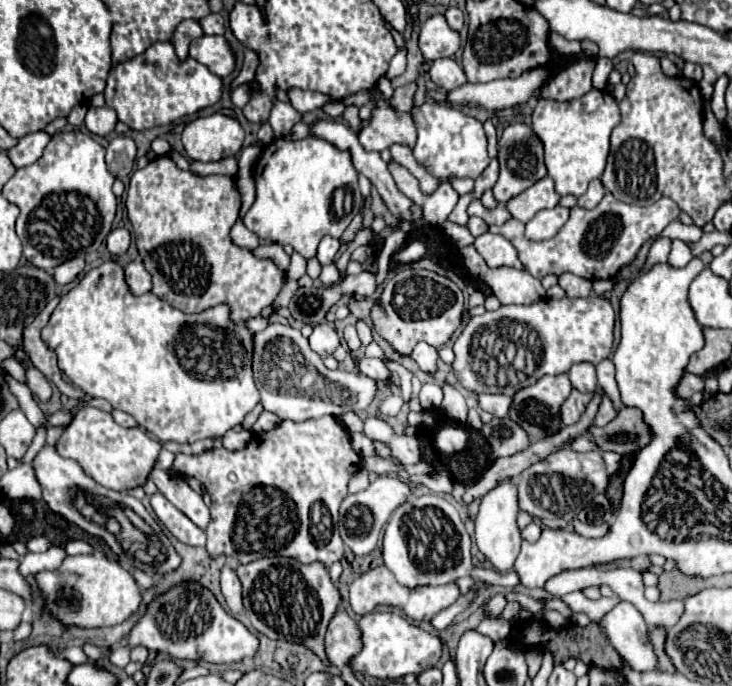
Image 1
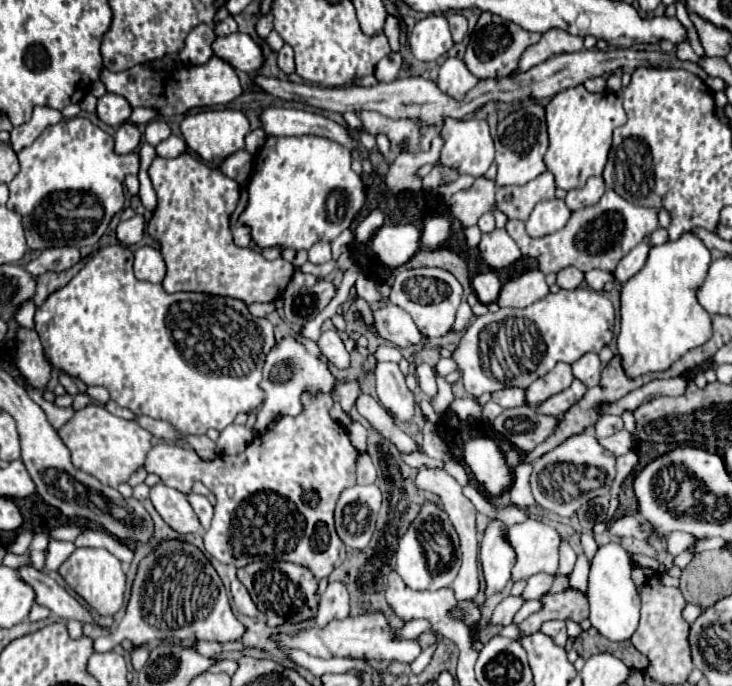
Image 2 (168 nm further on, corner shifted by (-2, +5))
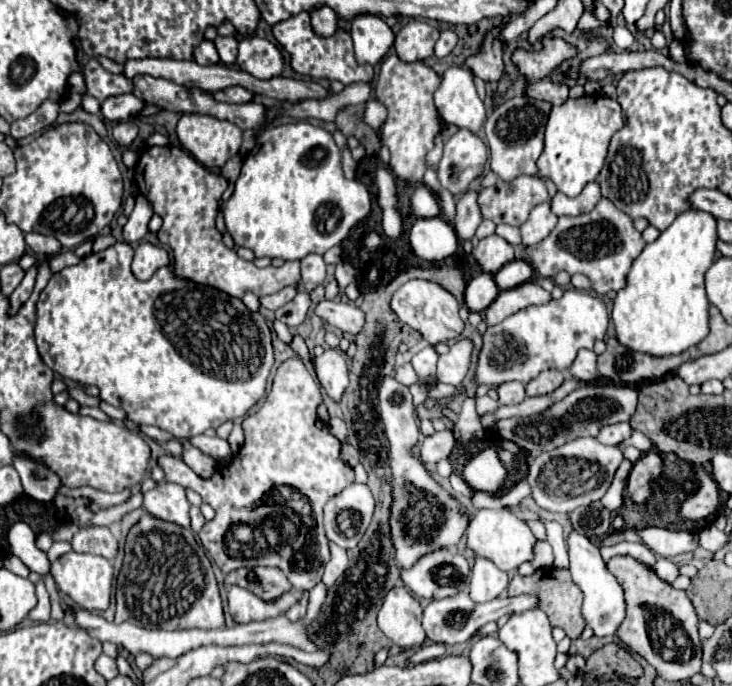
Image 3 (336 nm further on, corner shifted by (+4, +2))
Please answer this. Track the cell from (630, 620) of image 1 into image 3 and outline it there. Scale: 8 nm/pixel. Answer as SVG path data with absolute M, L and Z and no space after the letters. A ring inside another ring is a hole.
M571 531L567 535L567 547L569 547L569 571L573 575L573 581L581 587L585 601L583 601L583 617L587 625L595 631L597 637L605 635L615 635L619 623L625 617L625 599L623 599L623 589L617 583L617 579L607 571L605 561L601 559L599 547L595 547L585 535Z

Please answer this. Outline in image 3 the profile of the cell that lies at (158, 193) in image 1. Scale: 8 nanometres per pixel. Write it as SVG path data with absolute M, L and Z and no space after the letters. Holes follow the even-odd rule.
M173 145L145 147L135 165L135 183L139 191L149 199L155 213L163 219L157 237L161 243L173 249L177 277L191 279L201 285L211 285L229 293L231 297L243 297L245 291L253 291L257 297L263 297L301 281L299 261L285 261L277 269L259 269L223 245L221 233L215 227L215 217L217 203L227 189L227 179L205 169L185 149Z

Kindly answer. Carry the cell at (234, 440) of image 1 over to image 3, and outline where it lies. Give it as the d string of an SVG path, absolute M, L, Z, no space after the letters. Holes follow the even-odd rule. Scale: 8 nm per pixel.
M195 435L195 437L189 437L189 443L193 443L193 447L201 449L203 453L207 455L213 455L213 457L227 457L231 455L231 447L225 439L221 437L207 437L207 435Z

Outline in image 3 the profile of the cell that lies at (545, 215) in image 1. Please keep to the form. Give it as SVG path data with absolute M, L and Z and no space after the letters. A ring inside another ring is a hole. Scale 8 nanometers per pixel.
M549 203L537 205L537 207L531 211L529 219L521 225L523 245L525 245L525 247L537 245L539 241L543 241L543 239L553 231L555 225L557 225L557 215L551 213Z

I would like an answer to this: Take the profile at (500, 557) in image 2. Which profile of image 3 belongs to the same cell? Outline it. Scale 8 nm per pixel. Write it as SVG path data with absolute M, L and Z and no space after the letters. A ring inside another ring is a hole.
M477 557L471 571L471 599L477 603L499 597L509 585L509 577L489 559Z

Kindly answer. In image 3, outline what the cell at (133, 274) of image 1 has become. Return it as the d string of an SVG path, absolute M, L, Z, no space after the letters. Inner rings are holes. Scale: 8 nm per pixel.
M139 243L133 257L133 275L137 279L145 281L165 265L169 265L169 253L163 247L153 247L153 243Z

